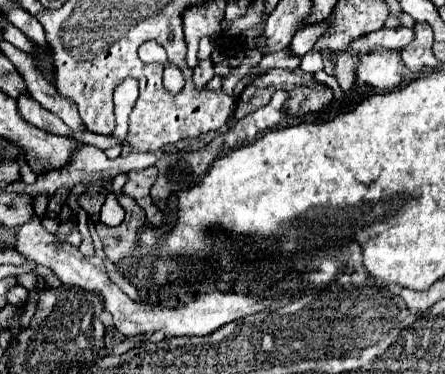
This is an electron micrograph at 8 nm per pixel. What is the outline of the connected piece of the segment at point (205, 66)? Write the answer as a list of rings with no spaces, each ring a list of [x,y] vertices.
[[[211,58],[205,60],[205,62],[199,62],[197,68],[193,70],[193,84],[195,84],[195,88],[201,90],[209,82],[209,78],[213,78],[213,62],[211,62]]]

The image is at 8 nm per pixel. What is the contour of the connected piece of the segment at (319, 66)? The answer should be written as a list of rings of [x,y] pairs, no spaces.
[[[309,52],[309,54],[305,54],[303,60],[301,60],[301,68],[303,68],[305,72],[315,74],[315,72],[323,70],[323,60],[325,60],[325,58],[323,58],[321,52]]]

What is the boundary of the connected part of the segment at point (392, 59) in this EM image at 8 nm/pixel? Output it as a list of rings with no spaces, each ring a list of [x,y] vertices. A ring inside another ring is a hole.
[[[377,46],[357,56],[355,76],[359,82],[365,82],[373,88],[389,90],[401,82],[403,68],[405,64],[401,62],[397,50],[387,50]]]

